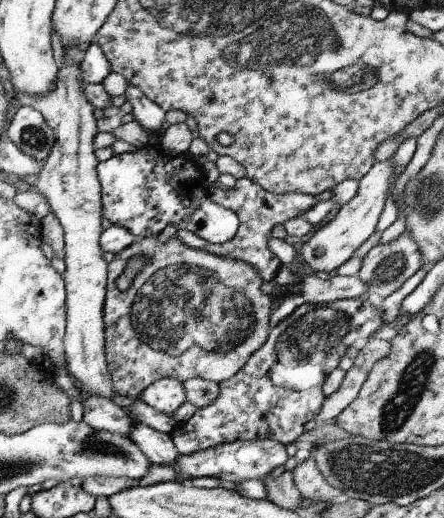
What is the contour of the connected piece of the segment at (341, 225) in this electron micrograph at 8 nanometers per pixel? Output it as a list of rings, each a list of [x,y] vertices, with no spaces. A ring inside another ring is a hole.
[[[391,159],[374,163],[370,170],[357,180],[357,189],[354,196],[336,210],[331,220],[315,232],[312,231],[312,236],[306,242],[302,241],[297,245],[297,259],[302,264],[306,264],[312,273],[337,270],[336,268],[346,262],[354,250],[375,231],[374,226],[376,226],[380,212],[382,212],[386,190],[392,189],[392,186],[390,186],[390,181],[393,181]]]

